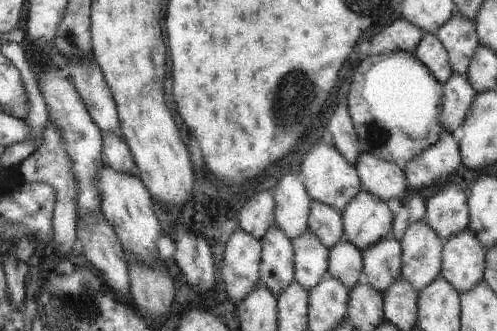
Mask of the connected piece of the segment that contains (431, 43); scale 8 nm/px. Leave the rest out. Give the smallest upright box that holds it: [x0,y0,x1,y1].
[413,33,454,85]

